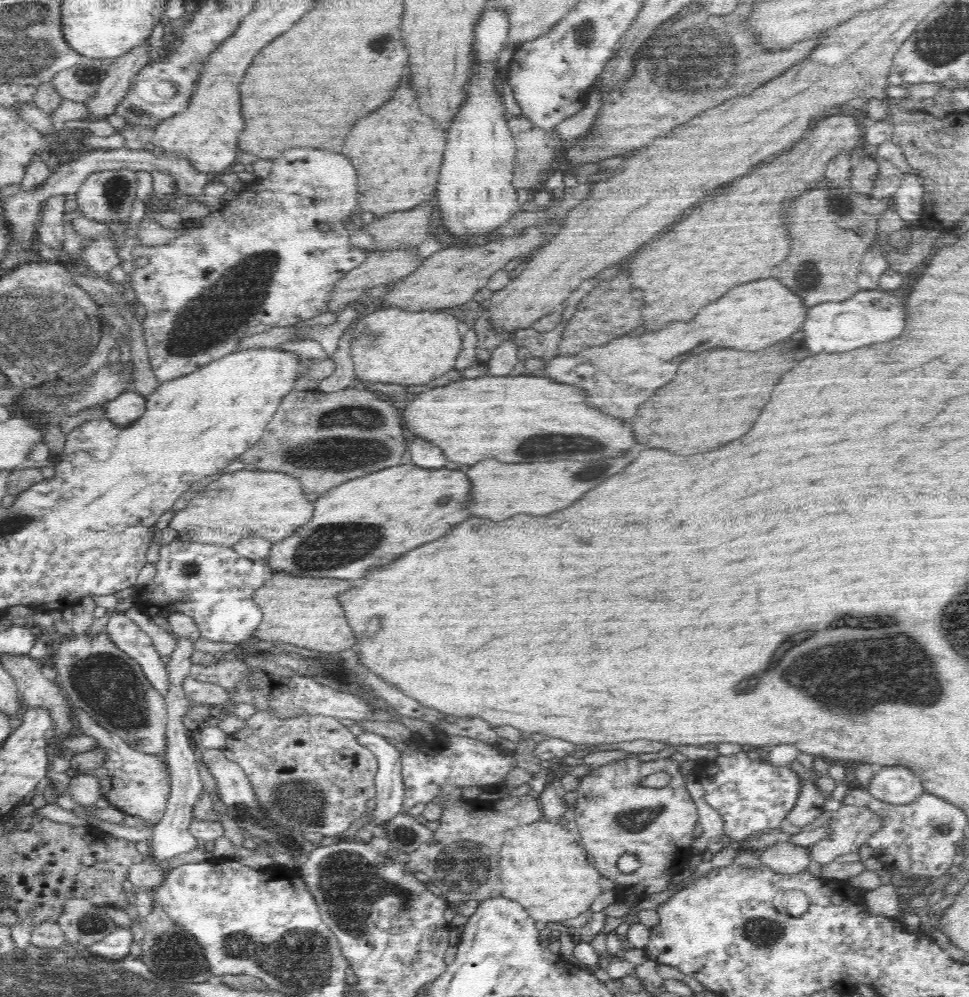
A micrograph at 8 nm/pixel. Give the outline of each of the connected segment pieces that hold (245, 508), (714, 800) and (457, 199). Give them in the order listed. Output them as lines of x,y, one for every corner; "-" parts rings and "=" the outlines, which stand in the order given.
238,470
210,482
206,490
194,496
186,508
175,512
169,527
178,532
178,539
209,545
233,547
246,534
278,542
308,522
312,518
312,508
314,506
304,498
300,482
294,478
276,472
=
744,751
731,756
702,760
694,768
698,781
704,787
706,803
724,820
724,830
729,840
741,842
752,834
779,830
786,816
796,806
801,786
800,778
790,766
778,767
760,757
750,760
=
492,6
484,12
482,20
476,26
476,58
480,66
476,68
476,74
468,86
468,102
460,108
460,116
452,124
452,130
446,140
446,152
444,152
444,162
440,166
440,178
436,186
436,194
433,204
438,208
446,230
455,238
455,241
470,241
470,238
476,239
475,244
484,244
503,238
498,236
496,230
500,226
506,225
508,220
520,212
520,204
517,201
516,190
512,184
513,165
515,160
515,140
511,135
507,120
504,119
505,108
502,103
502,96
494,92
492,78
498,72
494,66
494,60
498,54
506,48
506,38
508,38
508,18
494,10

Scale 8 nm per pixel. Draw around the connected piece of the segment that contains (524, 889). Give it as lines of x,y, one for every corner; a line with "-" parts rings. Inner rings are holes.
538,820
530,824
519,824
512,830
504,834
504,840
501,848
497,851
500,856
500,862
496,858
497,864
500,864
500,878
504,884
504,897
516,902
524,907
528,914
536,920
540,926
558,925
561,927
563,920
574,918
583,912
589,910
590,905
600,894
602,890
598,884
600,874
594,870
594,866
588,862
586,852
580,848
572,848
568,844
576,846
576,838
570,834
568,828

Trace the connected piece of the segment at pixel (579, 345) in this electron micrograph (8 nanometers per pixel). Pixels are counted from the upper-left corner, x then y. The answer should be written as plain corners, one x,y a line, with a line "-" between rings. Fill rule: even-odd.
626,270
620,272
624,274
617,274
610,282
598,282
595,288
579,302
563,330
556,354
578,354
580,350
590,346
600,346
604,342
610,342
616,336
622,336
644,322
640,312
644,306
644,292
632,289
631,282
628,282
629,274
626,274

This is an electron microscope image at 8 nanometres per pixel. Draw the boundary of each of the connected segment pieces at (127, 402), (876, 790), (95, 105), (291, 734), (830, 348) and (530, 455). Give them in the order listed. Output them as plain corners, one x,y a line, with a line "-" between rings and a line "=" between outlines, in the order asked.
130,391
120,394
116,400
112,400
106,406
104,416
120,427
127,427
144,414
147,398
=
898,766
877,767
868,788
871,796
890,805
915,802
925,793
923,784
908,768
=
146,42
140,46
131,48
128,52
116,57
113,61
108,61
107,70
104,78
100,82
98,92
84,102
86,103
86,107
88,107
88,111
90,111
92,120
88,118
88,120
84,121
102,120
102,118
107,118
110,114
115,115
116,105
126,96
136,73
149,63
149,56
150,51
148,51
148,42
=
259,710
247,720
246,726
234,735
228,735
222,750
224,757
243,770
256,793
261,810
276,821
275,826
297,834
322,832
323,836
338,836
367,813
370,800
376,798
378,760
357,742
357,737
339,718
304,713
289,719
280,719
272,711
=
862,290
856,292
850,300
842,302
823,302
820,306
814,306
808,310
808,318
804,320
804,344
812,354
818,352
848,352
852,348
860,348
866,344
874,344
874,342
884,342
884,340
892,340
896,338
902,330
904,330
904,306
900,298
894,298
886,292
880,290
=
486,375
468,380
458,380
442,388
416,394
402,412
405,428
416,438
426,438
438,446
450,462
476,464
484,458
496,458
500,462
538,462
546,460
594,460
608,456
622,456
636,442
632,432
614,418
608,418
600,410
592,408
582,390
576,386
564,386
548,378
532,378
532,375

